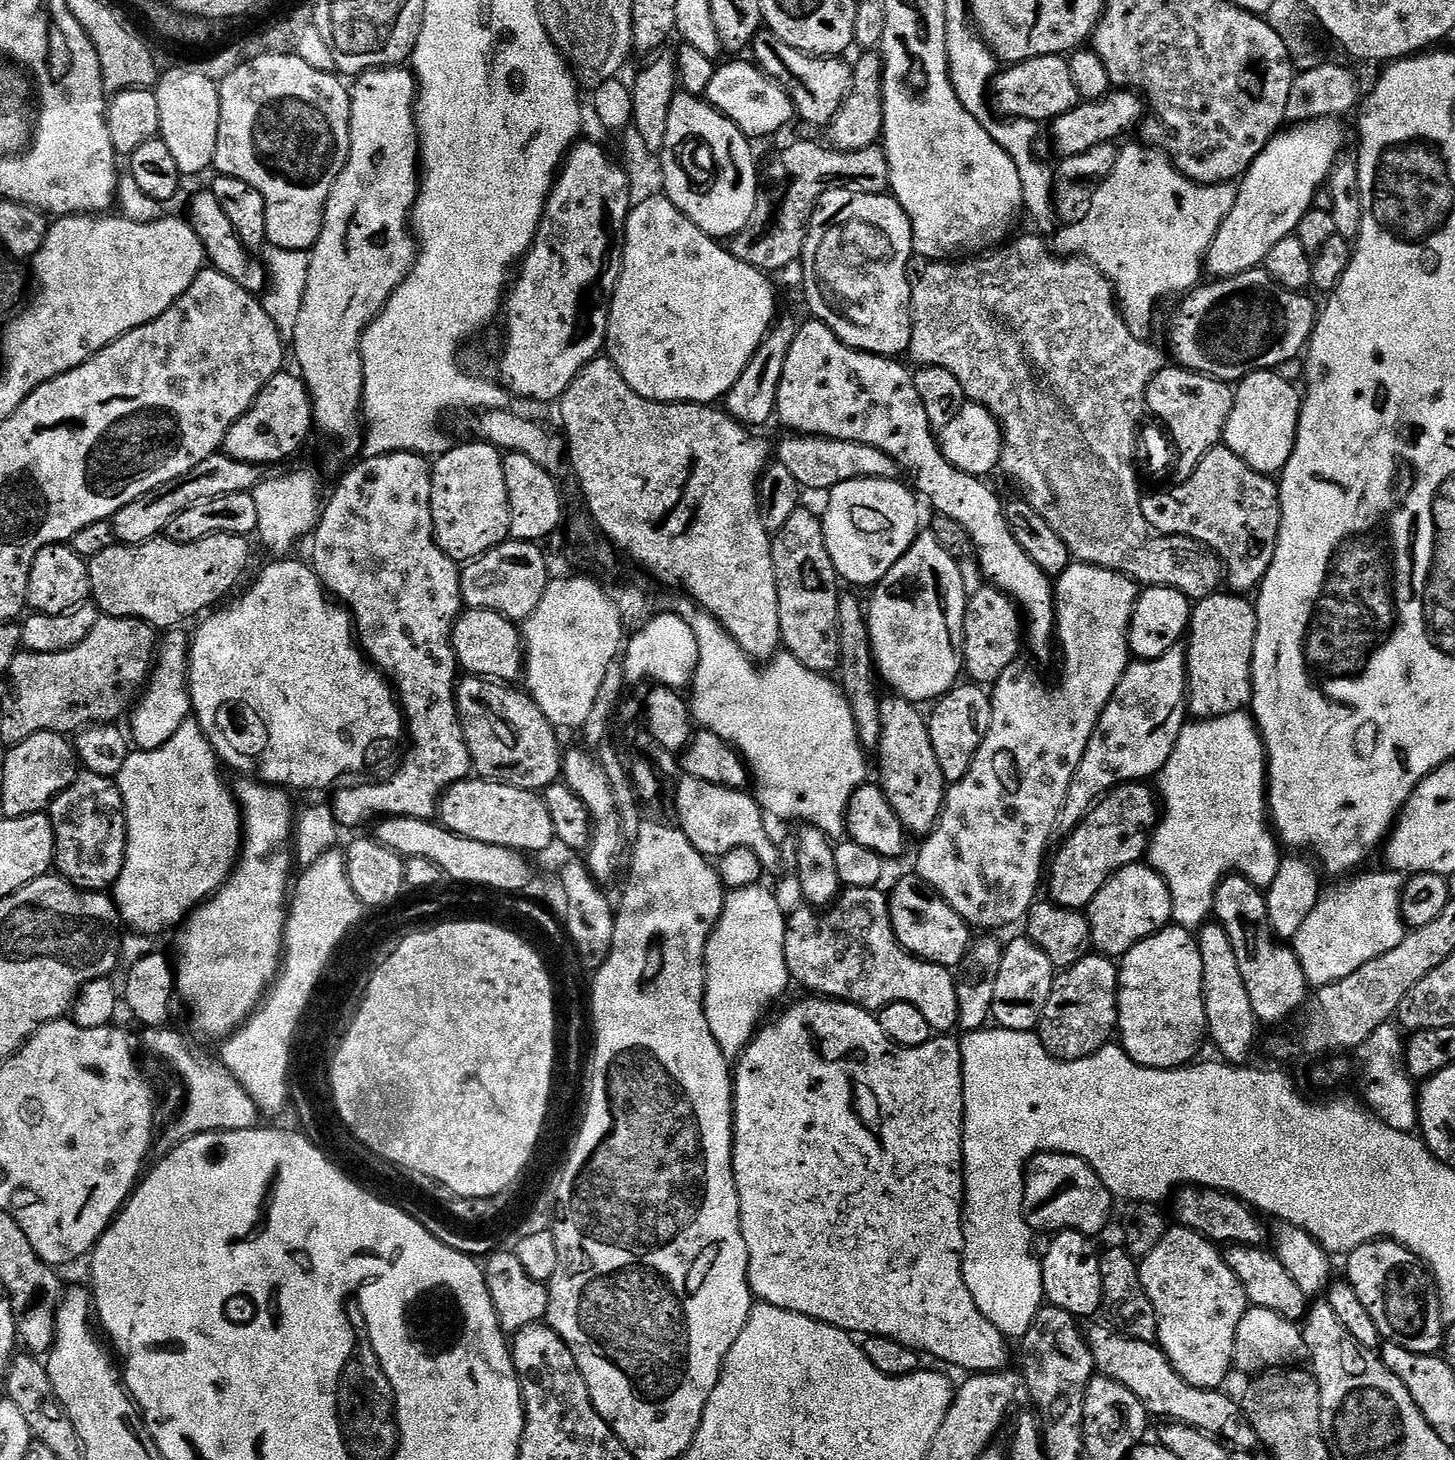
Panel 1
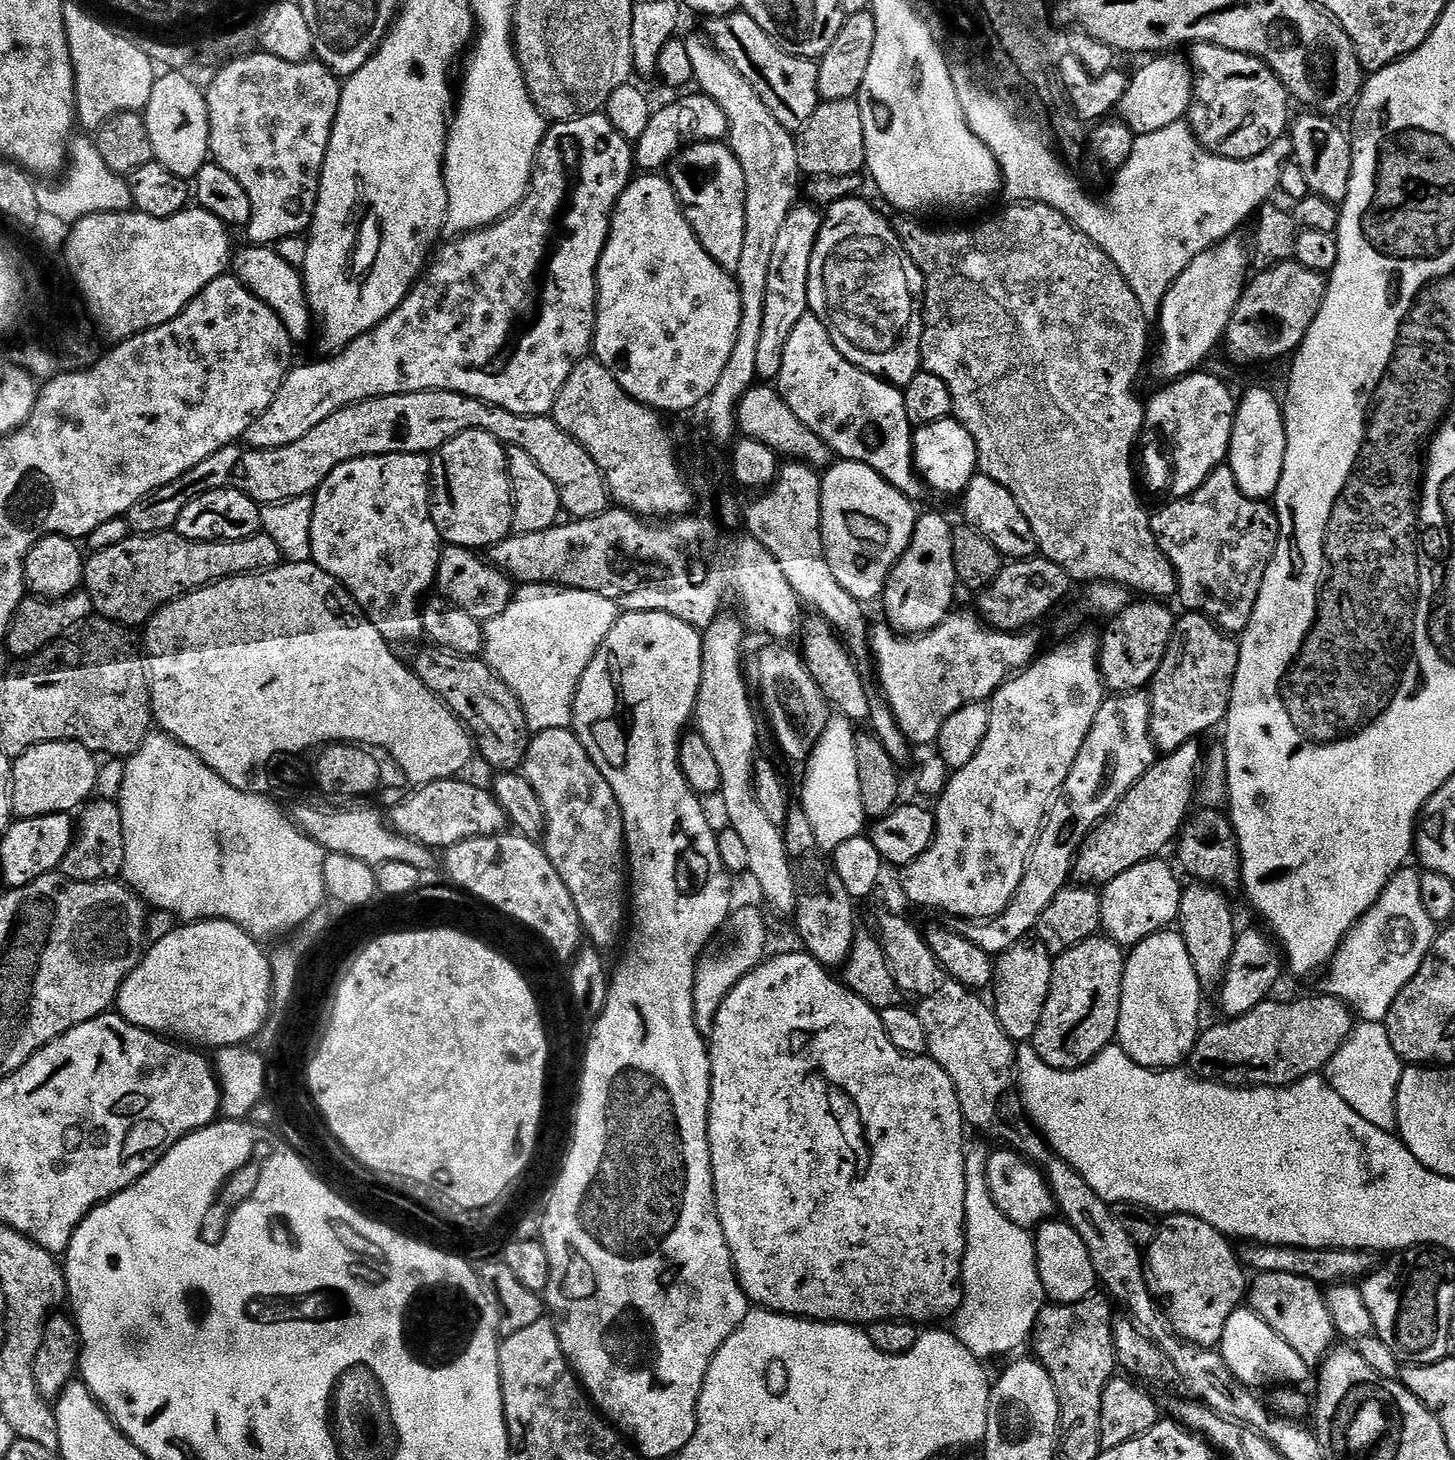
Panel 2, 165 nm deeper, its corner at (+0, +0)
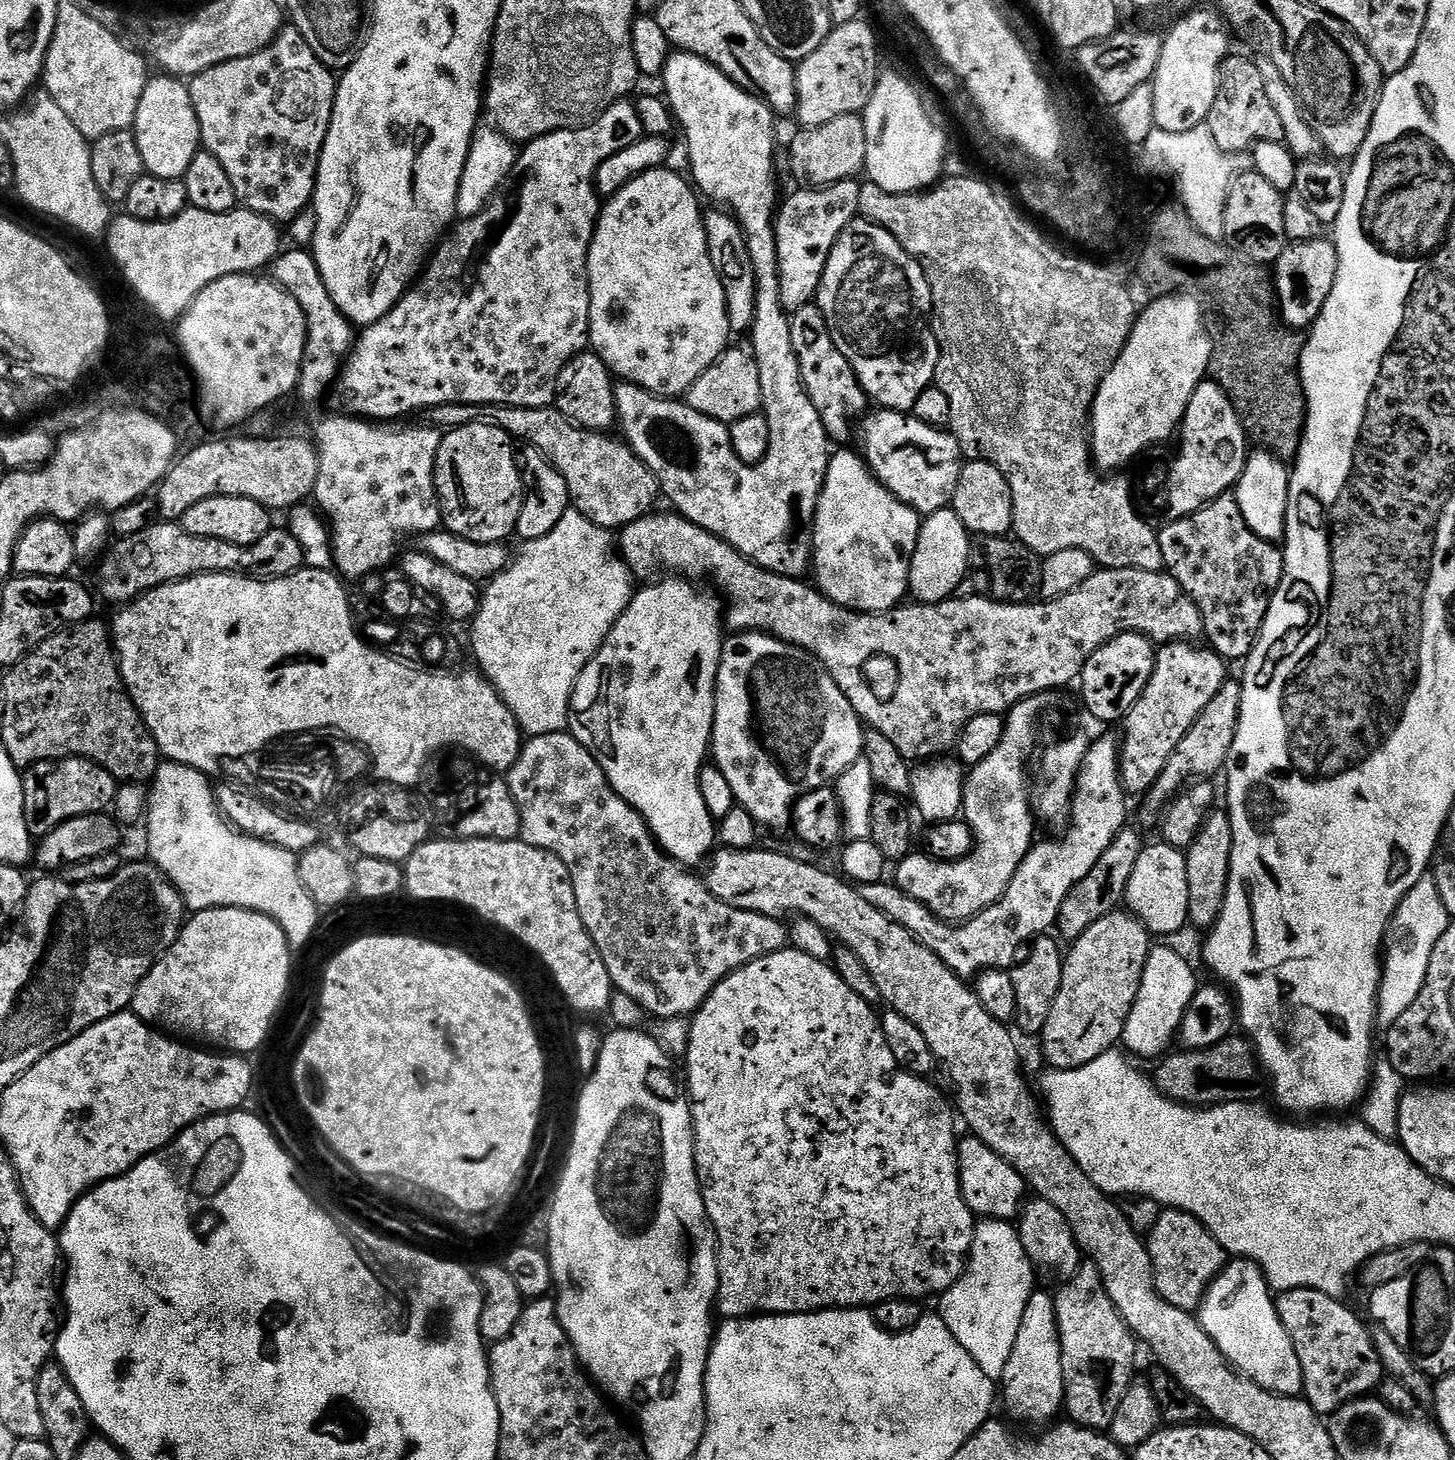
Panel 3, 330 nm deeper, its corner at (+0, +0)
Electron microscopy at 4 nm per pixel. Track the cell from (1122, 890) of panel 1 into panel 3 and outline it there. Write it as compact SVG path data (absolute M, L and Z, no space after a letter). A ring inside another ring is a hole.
M1163 842L1145 846L1142 854L1138 854L1138 862L1134 862L1134 874L1130 874L1123 903L1153 937L1172 936L1182 931L1184 924L1186 928L1189 923L1190 882L1186 882L1185 853Z

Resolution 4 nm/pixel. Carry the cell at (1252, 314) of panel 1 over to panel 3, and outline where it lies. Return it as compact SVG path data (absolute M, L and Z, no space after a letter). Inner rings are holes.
M1331 239L1292 242L1282 250L1274 265L1274 283L1276 299L1281 320L1290 328L1311 329L1320 316L1330 290L1334 290L1334 278L1338 274L1338 254Z

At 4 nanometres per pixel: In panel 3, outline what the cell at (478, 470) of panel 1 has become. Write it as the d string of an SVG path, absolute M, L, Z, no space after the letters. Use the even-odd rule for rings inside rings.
M479 422L445 431L436 455L436 494L447 531L479 544L507 541L515 533L526 499L511 438L498 425Z

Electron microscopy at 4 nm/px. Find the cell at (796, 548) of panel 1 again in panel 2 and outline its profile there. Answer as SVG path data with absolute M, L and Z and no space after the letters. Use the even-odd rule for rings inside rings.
M815 618L805 625L802 641L802 659L808 672L823 693L825 700L832 705L841 715L853 723L867 721L870 718L869 702L872 699L867 692L863 678L860 676L859 667L853 662L851 653L843 639L836 630L823 618Z

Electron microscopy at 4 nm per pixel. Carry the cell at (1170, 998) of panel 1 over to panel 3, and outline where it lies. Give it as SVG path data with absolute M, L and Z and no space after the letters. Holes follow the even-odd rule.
M1153 947L1149 951L1146 966L1142 970L1138 998L1134 998L1134 1006L1126 1018L1122 1037L1123 1047L1133 1057L1163 1057L1173 1047L1172 1040L1174 1044L1177 1039L1182 1018L1194 998L1197 987L1196 972L1188 965L1188 960L1182 953L1175 952L1172 948Z

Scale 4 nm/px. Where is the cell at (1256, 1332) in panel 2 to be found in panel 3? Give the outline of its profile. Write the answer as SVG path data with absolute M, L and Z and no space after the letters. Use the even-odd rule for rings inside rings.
M1239 1258L1225 1263L1204 1293L1198 1319L1221 1354L1241 1376L1279 1396L1299 1397L1303 1393L1304 1375L1298 1354L1290 1342L1290 1334L1286 1334L1278 1318L1273 1293L1257 1264Z

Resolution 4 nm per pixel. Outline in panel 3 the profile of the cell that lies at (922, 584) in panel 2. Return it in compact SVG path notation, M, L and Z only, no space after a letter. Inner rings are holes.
M951 507L925 515L910 562L909 593L921 604L941 604L943 600L949 599L958 584L969 575L972 545L973 541L962 518L958 518Z

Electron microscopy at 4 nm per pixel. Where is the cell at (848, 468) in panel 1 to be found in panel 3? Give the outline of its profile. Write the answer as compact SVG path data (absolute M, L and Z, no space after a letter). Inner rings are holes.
M729 346L709 368L698 374L686 393L686 403L706 418L732 425L747 416L755 416L762 408L762 382L758 382L758 362L747 347Z

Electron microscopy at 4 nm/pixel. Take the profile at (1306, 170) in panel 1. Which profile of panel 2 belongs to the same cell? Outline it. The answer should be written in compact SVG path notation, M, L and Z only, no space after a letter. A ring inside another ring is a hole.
M1233 234L1221 244L1198 254L1194 262L1170 286L1160 307L1160 357L1153 359L1150 372L1160 382L1171 382L1195 372L1212 351L1221 347L1224 332L1228 329L1230 318L1238 306L1240 296L1246 287L1250 271L1250 252Z

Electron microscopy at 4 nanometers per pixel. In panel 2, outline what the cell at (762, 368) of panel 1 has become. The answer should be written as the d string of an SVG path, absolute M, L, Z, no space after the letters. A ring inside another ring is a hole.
M800 202L790 210L786 222L782 222L782 230L774 242L774 254L770 257L770 274L766 278L766 310L762 310L762 339L758 341L757 381L772 382L779 376L786 342L798 321L809 315L810 262L823 221L824 212L819 207Z

